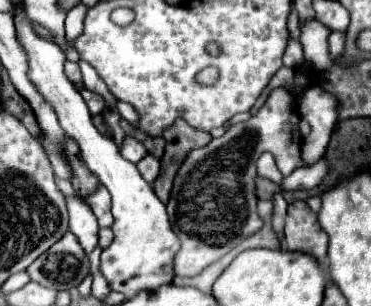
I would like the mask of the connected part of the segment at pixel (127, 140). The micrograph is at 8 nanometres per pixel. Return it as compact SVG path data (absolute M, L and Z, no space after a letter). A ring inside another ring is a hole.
M125 136L123 144L119 148L119 152L123 154L123 158L127 158L129 162L139 162L139 158L143 158L147 154L147 150L143 148L143 144L139 144L135 138Z

